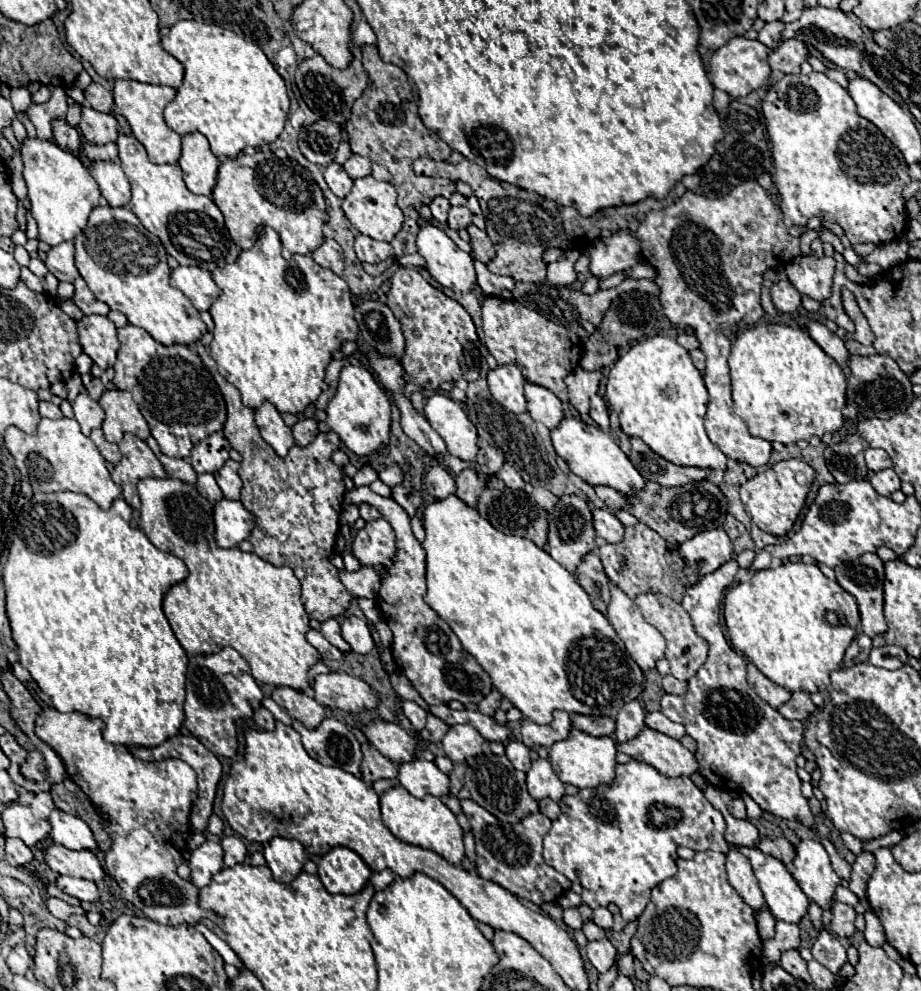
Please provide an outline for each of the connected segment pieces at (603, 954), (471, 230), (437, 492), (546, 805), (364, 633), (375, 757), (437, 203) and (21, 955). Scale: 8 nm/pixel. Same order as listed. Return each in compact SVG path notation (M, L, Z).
M588 942L586 950L588 950L588 958L592 966L602 974L612 966L614 956L616 956L614 946L610 942Z
M474 224L468 226L468 234L470 234L470 246L474 248L474 254L480 262L490 262L494 258L494 244L490 242L488 234L480 228L476 228Z
M432 466L424 478L426 490L432 498L446 498L446 492L454 492L454 476L444 466Z
M544 798L544 800L540 800L538 804L540 804L540 812L542 812L544 816L548 816L550 820L556 820L556 818L560 816L560 808L558 808L558 804L556 804L554 800Z
M346 616L340 624L340 632L356 654L368 654L374 648L374 640L368 630L368 624L356 616Z
M364 742L362 744L362 764L360 764L360 772L362 772L362 780L366 784L372 784L374 780L380 780L380 778L396 778L398 776L398 766L384 758L372 744Z
M436 196L432 202L430 202L430 210L432 210L432 216L440 222L440 224L446 224L446 216L448 216L448 210L450 210L450 202L442 196Z
M14 946L6 958L8 968L14 974L26 974L28 972L28 964L30 964L30 954L26 952L24 946Z

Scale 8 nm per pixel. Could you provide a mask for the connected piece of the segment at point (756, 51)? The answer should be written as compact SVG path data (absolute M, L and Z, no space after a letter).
M736 36L712 54L710 70L712 70L712 84L716 88L728 92L732 98L742 98L746 94L750 94L752 90L762 88L764 82L768 80L768 76L770 76L768 48L764 48L764 44L760 44L758 40L748 40L744 36Z

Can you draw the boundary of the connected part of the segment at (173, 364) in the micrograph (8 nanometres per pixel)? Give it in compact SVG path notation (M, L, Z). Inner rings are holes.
M132 324L118 328L118 342L120 348L112 384L118 390L128 390L132 394L162 454L188 458L200 440L222 430L226 422L226 404L218 384L212 380L196 352L188 346L164 346L144 328Z

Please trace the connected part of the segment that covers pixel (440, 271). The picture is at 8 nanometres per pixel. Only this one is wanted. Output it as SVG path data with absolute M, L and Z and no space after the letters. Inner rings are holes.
M424 222L416 236L418 254L426 260L426 270L444 288L468 292L476 286L476 272L470 254L462 252L438 226Z

